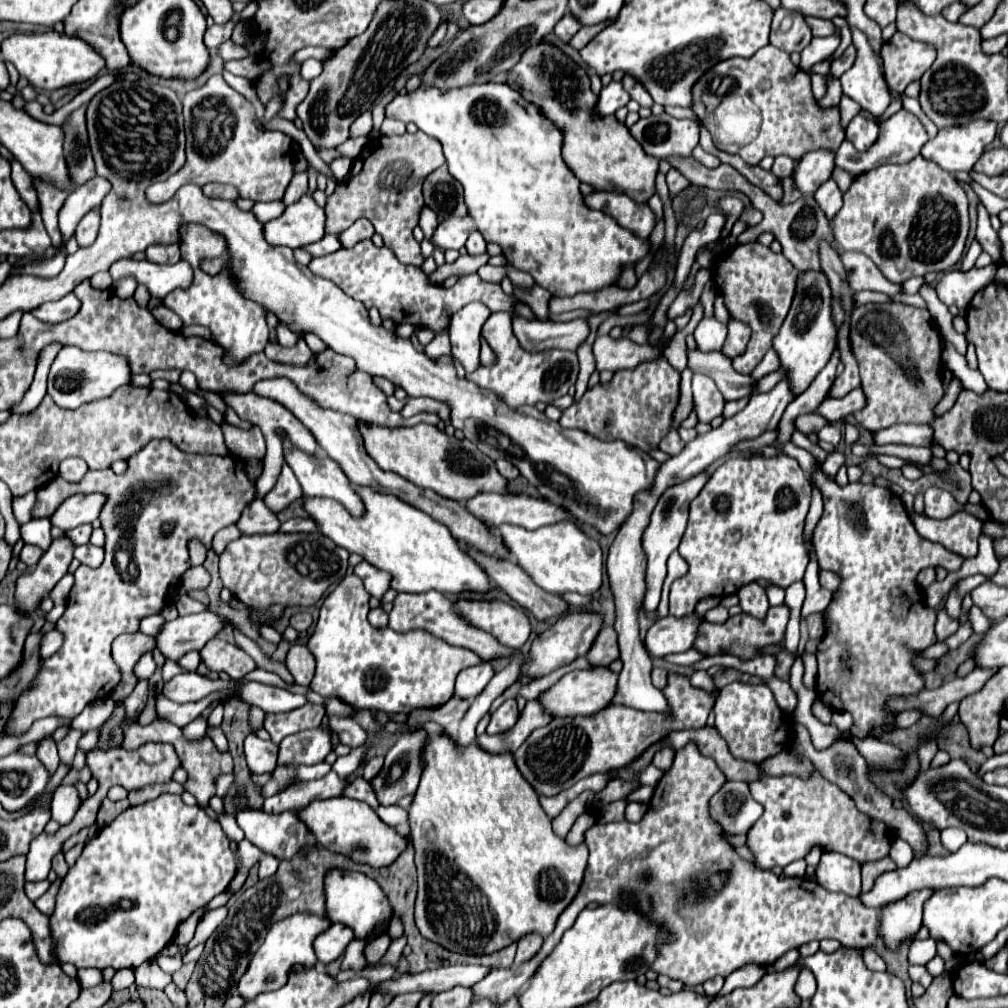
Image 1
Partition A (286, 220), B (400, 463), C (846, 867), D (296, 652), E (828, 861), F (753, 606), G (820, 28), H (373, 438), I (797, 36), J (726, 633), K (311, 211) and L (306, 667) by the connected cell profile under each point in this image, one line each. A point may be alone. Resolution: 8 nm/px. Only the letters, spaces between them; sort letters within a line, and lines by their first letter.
A K
B H
C E
D L
F
G
I
J

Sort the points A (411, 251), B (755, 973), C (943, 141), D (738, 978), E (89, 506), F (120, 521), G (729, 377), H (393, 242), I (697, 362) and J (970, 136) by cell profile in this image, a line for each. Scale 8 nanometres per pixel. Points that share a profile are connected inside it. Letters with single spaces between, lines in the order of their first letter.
A H
B D
C J
E
F
G I

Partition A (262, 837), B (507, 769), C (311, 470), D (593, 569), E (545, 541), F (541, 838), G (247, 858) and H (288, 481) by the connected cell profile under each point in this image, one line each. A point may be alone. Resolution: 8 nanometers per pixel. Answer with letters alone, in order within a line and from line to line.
A
B F
C
D E
G
H

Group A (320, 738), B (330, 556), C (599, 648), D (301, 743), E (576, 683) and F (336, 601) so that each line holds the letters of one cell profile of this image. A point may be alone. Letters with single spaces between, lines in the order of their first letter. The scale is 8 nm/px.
A D
B
C
E
F

